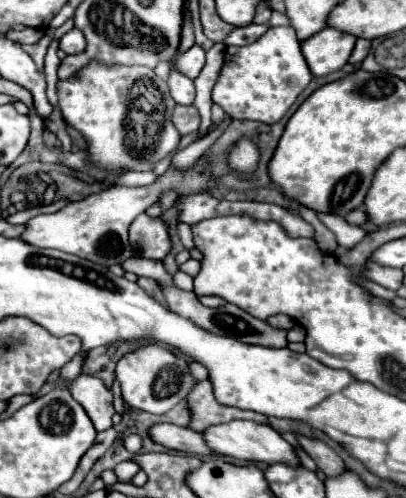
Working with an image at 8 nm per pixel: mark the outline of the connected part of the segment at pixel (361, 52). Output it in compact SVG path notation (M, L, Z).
M358 38L356 48L354 48L352 56L350 56L350 64L360 64L368 56L368 50L370 50L370 42L364 40L364 38Z

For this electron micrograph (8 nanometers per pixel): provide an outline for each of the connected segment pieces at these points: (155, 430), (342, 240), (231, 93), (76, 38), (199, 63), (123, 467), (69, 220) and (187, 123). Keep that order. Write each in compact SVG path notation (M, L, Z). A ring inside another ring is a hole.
M154 424L148 430L148 436L166 448L172 450L182 450L182 452L192 452L192 454L214 454L212 450L206 448L204 440L200 434L196 434L192 428L182 428L176 424Z
M318 214L318 218L322 220L322 224L326 224L328 230L332 230L336 234L336 240L342 248L354 248L366 236L366 232L362 228L348 224L342 216Z
M274 26L254 44L226 48L224 66L212 90L212 100L220 104L232 118L274 124L286 114L286 110L294 104L294 100L310 80L312 74L302 56L294 28Z
M72 28L70 32L66 32L62 38L60 38L60 48L66 52L66 54L78 54L86 48L86 40L84 40L84 34L78 30L78 28Z
M194 44L188 52L182 52L182 54L176 56L174 66L176 66L176 70L180 70L180 74L194 80L200 74L204 62L206 62L206 52L200 46Z
M122 462L122 464L118 464L116 468L114 468L114 472L120 476L120 480L122 482L130 482L130 478L136 474L140 470L140 466L136 464L136 462Z
M170 166L168 172L164 176L158 176L158 180L150 186L144 186L144 188L112 186L112 188L98 192L98 194L92 194L80 202L70 202L64 208L60 208L58 212L34 216L26 222L26 228L22 232L22 240L36 246L36 248L54 248L54 250L74 254L84 260L92 260L100 266L106 266L106 268L112 264L122 264L124 260L138 256L138 252L128 242L128 226L132 224L132 220L138 214L146 212L146 208L158 200L160 192L170 190L170 188L176 188L180 194L198 192L206 186L208 180L210 178L206 174L200 174L198 168L192 168L182 174ZM126 256L130 256L130 258L126 258Z
M176 106L172 120L174 120L174 126L180 132L180 136L192 134L200 126L200 116L194 106Z

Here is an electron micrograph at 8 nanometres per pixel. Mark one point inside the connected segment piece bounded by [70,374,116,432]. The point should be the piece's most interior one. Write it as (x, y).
(94, 397)

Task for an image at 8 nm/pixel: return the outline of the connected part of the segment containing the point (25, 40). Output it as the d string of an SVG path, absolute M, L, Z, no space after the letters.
M24 28L24 30L10 30L6 36L18 44L36 44L44 36L44 32L40 28Z

